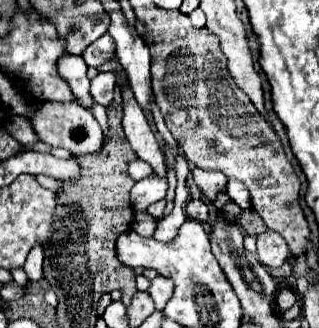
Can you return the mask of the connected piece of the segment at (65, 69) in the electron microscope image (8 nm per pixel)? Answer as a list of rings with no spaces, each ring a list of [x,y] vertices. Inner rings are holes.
[[[63,54],[59,58],[59,74],[69,82],[71,92],[75,94],[77,102],[81,106],[85,106],[87,110],[91,110],[91,106],[95,104],[91,92],[89,92],[89,78],[87,78],[87,64],[81,56],[73,56],[73,54]]]

